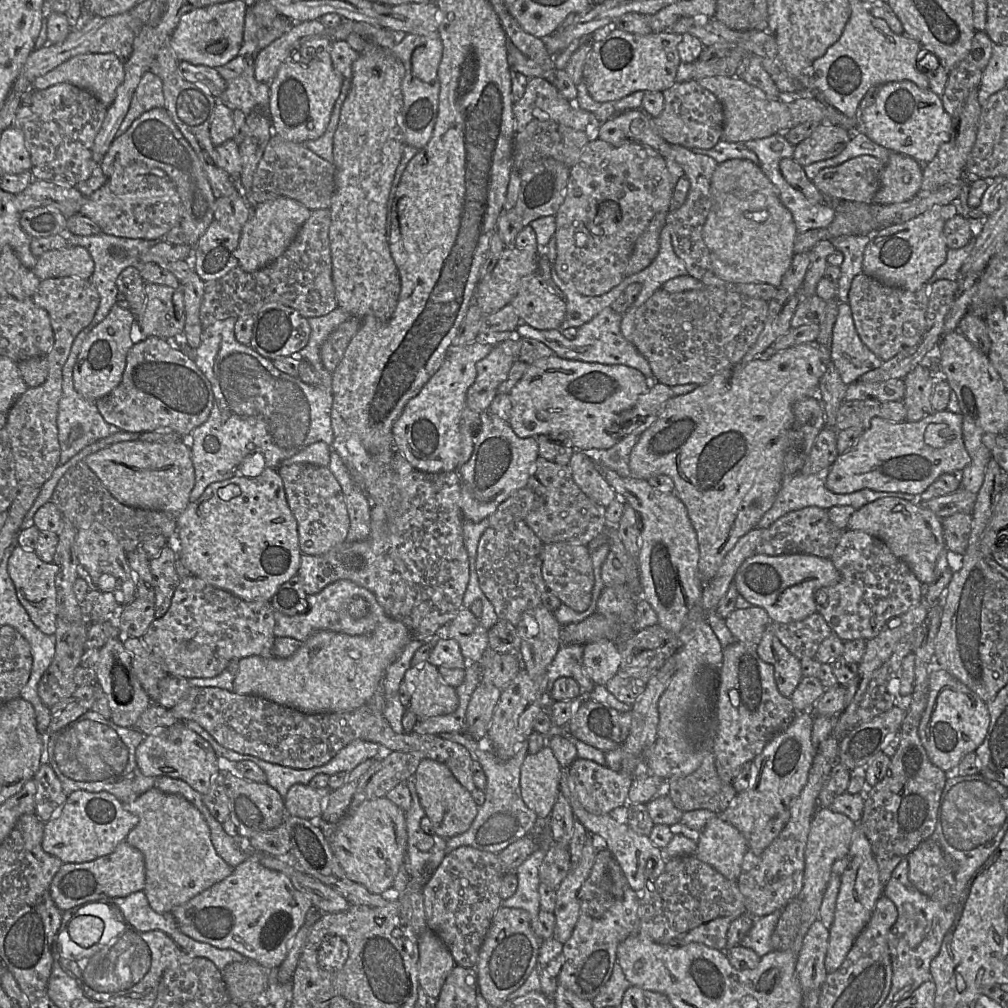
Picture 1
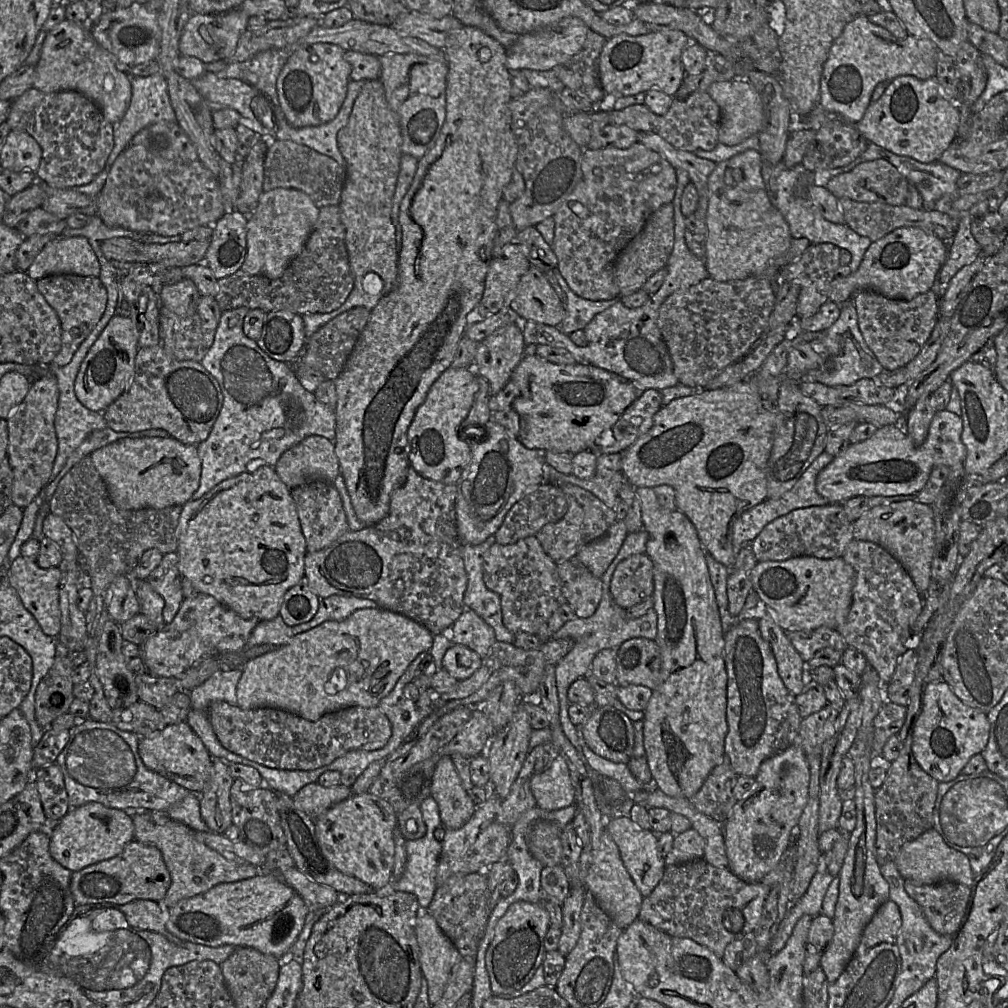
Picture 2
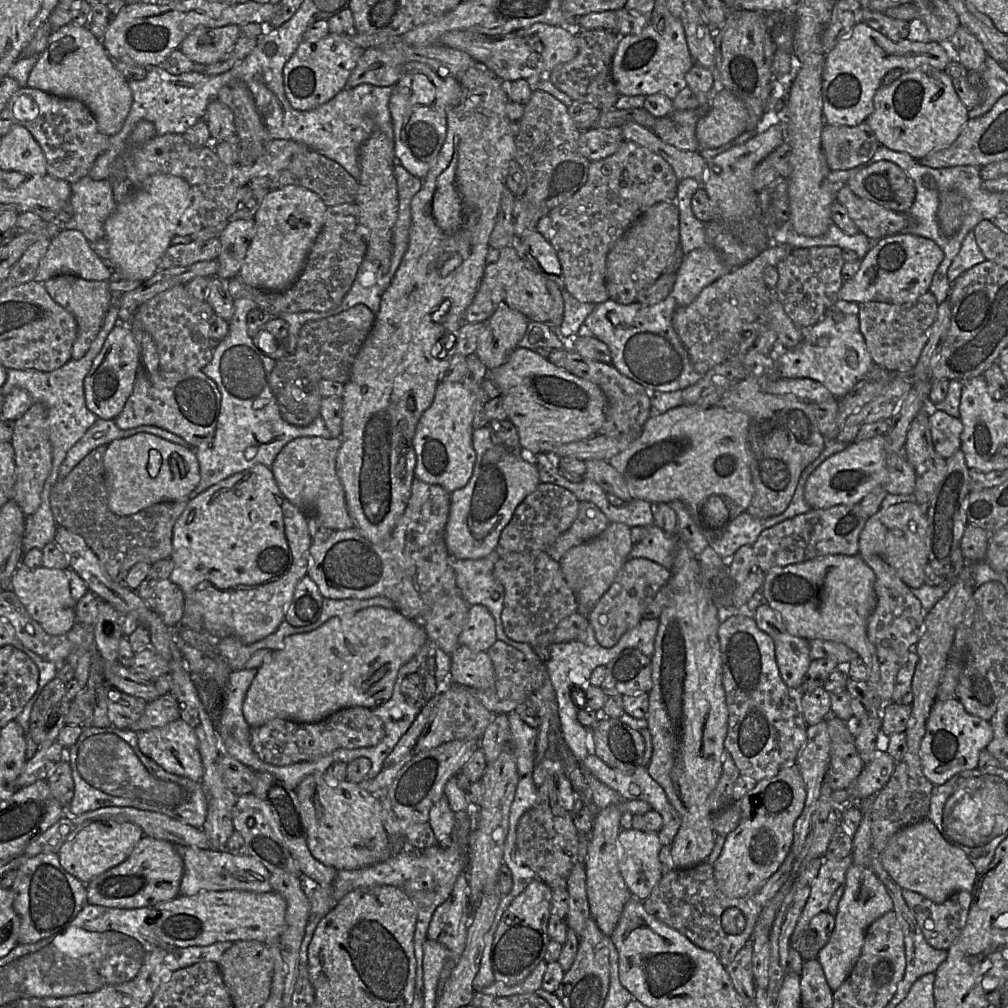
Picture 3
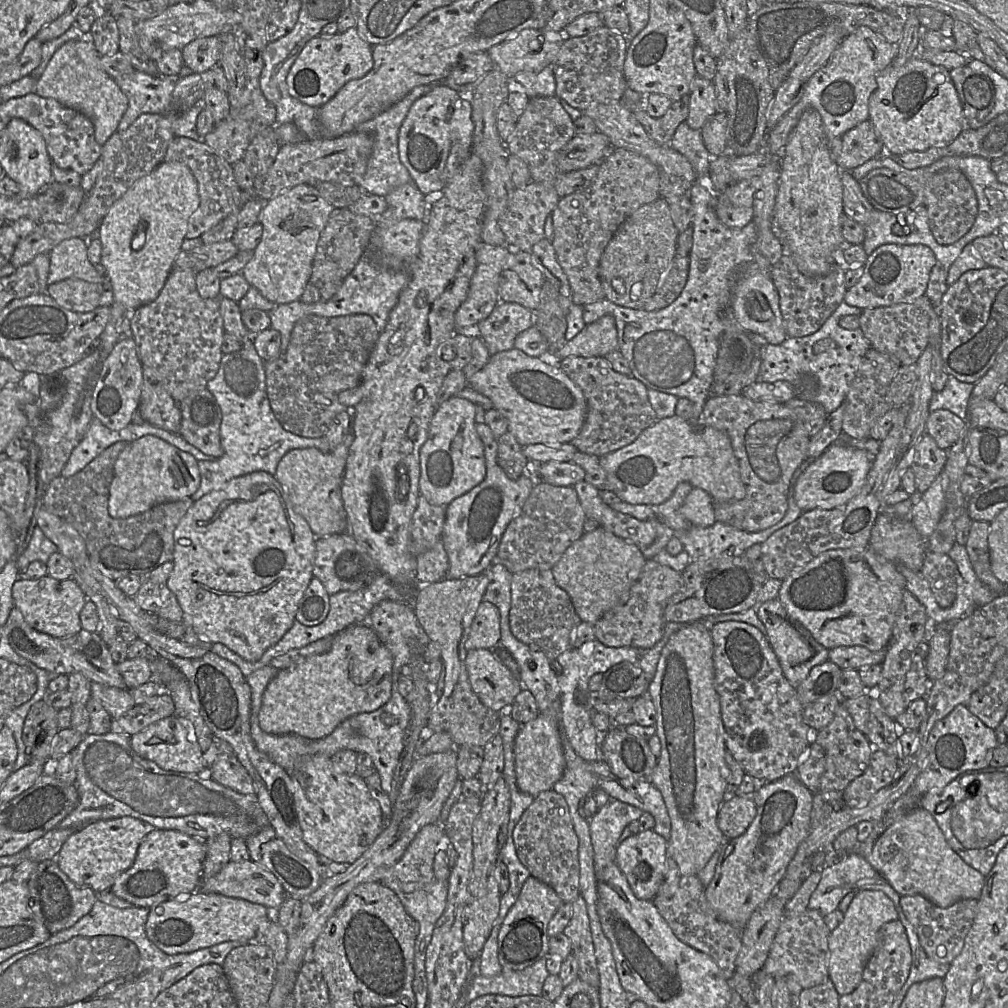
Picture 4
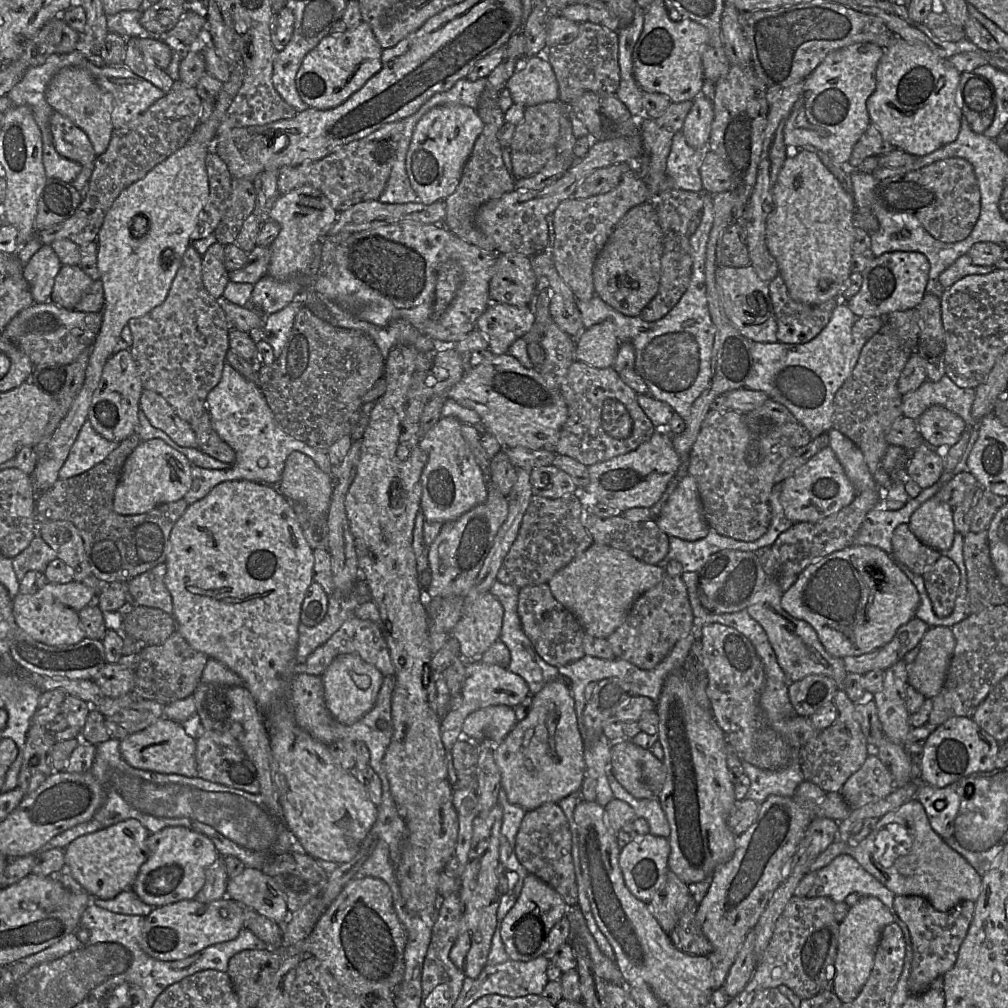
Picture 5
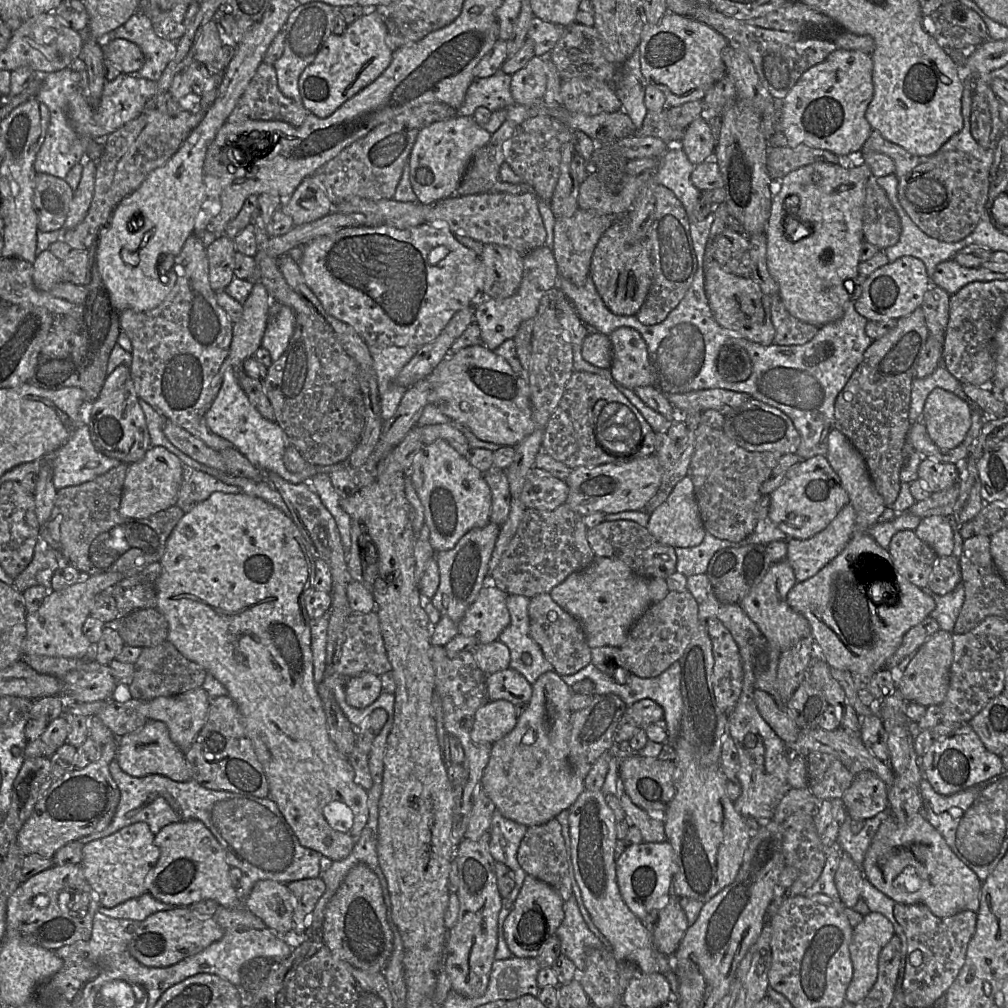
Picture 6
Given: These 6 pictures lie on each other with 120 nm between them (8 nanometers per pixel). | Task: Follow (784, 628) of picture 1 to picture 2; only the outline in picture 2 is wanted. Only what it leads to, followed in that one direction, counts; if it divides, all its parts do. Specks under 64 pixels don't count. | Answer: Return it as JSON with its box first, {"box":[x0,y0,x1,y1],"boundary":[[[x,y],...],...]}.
{"box":[786,626,848,665],"boundary":[[[821,626],[809,631],[786,632],[793,647],[800,654],[805,665],[823,648],[833,648],[843,652],[848,644],[837,630]]]}

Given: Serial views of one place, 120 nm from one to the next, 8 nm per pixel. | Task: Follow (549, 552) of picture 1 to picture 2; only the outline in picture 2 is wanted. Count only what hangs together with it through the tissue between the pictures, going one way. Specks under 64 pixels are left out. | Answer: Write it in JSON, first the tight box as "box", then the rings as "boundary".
{"box":[557,557,602,618],"boundary":[[[575,557],[557,563],[565,602],[578,618],[588,618],[595,612],[602,596],[602,582]]]}

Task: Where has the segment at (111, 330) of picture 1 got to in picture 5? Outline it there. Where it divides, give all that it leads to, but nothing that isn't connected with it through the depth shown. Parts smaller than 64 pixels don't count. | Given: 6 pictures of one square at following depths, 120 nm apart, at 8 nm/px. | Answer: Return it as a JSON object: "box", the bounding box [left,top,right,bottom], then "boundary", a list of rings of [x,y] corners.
{"box":[88,349,143,442],"boundary":[[[130,349],[113,354],[107,361],[95,390],[88,420],[97,433],[109,441],[121,442],[133,435],[139,425],[138,413],[143,391],[142,381]]]}

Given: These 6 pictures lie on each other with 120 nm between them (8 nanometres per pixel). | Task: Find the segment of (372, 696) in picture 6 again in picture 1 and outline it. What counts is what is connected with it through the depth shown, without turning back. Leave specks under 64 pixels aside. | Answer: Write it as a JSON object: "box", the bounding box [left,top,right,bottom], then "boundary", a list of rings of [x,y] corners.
{"box":[234,616,410,714],"boundary":[[[389,616],[380,620],[372,631],[361,635],[319,630],[302,641],[298,649],[289,657],[264,658],[252,655],[240,659],[239,670],[234,679],[234,692],[260,696],[306,714],[352,711],[367,704],[380,687],[387,668],[410,639],[408,628],[402,622]]]}

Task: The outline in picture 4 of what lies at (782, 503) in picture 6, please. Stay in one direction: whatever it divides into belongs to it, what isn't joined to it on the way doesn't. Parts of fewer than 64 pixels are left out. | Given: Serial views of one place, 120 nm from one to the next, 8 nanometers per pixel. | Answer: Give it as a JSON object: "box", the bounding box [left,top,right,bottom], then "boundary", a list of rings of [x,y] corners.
{"box":[794,443,874,512],"boundary":[[[833,443],[798,477],[794,486],[795,503],[803,512],[831,510],[846,504],[864,486],[873,460],[874,457],[863,449]]]}

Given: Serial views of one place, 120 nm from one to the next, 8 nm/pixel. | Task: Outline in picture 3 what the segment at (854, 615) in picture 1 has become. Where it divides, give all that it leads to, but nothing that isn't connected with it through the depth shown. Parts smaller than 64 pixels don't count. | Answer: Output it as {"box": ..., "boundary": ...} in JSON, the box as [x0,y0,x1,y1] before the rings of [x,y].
{"box":[861,556,927,701],"boundary":[[[861,556],[864,562],[875,573],[875,592],[877,604],[873,613],[868,618],[867,637],[875,646],[880,664],[879,695],[886,701],[892,701],[896,676],[907,661],[910,646],[918,643],[923,629],[927,612],[922,608],[919,599],[880,556]]]}

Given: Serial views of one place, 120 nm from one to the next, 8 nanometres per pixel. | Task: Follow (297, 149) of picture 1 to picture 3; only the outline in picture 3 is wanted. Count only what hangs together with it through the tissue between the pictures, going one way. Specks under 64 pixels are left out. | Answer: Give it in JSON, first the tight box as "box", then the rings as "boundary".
{"box":[274,150,358,207],"boundary":[[[311,150],[298,153],[292,158],[288,167],[281,172],[274,189],[288,185],[304,187],[316,193],[328,207],[354,203],[358,191],[358,181],[340,164]]]}

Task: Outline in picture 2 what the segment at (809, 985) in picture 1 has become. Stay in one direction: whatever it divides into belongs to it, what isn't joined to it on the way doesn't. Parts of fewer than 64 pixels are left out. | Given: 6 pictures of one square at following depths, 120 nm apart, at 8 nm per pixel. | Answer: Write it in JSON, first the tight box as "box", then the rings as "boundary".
{"box":[803,914,834,975],"boundary":[[[822,914],[813,917],[805,949],[803,964],[805,975],[813,972],[816,968],[821,967],[821,957],[830,947],[833,935],[834,926],[831,919]]]}

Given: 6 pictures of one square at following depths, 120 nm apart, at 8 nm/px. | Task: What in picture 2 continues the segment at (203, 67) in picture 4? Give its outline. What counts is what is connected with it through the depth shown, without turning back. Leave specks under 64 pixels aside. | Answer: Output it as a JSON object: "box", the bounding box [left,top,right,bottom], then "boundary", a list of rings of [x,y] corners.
{"box":[179,8,249,63],"boundary":[[[238,8],[222,13],[192,13],[180,37],[179,53],[196,57],[205,63],[228,59],[246,31],[248,20],[249,16]]]}

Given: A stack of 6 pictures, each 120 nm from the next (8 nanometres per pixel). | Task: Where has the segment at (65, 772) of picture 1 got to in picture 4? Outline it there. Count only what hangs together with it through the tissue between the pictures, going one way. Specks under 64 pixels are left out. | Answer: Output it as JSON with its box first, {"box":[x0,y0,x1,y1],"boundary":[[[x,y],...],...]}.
{"box":[58,731,269,840],"boundary":[[[112,731],[106,734],[84,735],[80,744],[70,752],[76,767],[79,802],[76,808],[64,818],[58,827],[78,830],[100,821],[131,816],[142,820],[150,829],[176,830],[199,840],[206,840],[225,833],[232,838],[245,840],[269,825],[269,820],[261,808],[256,794],[244,795],[225,787],[205,774],[169,771],[156,763],[141,758],[131,747],[131,736]]]}

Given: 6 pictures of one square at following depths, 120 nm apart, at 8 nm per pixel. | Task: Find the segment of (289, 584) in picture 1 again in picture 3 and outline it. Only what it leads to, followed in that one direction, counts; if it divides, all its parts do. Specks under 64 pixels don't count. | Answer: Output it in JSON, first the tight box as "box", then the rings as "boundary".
{"box":[285,576,323,627],"boundary":[[[304,576],[295,587],[285,621],[294,627],[303,627],[316,622],[322,612],[323,600],[317,584],[310,576]]]}

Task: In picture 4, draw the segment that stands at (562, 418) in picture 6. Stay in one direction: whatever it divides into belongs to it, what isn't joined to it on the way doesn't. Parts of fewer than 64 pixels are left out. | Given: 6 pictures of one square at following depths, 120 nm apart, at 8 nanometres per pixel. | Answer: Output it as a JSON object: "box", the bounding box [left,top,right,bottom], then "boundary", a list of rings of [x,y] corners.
{"box":[559,356,658,458],"boundary":[[[568,356],[559,366],[582,390],[587,403],[582,428],[570,442],[579,452],[601,458],[631,444],[658,420],[648,399],[648,388],[634,376],[615,371],[605,357]]]}

